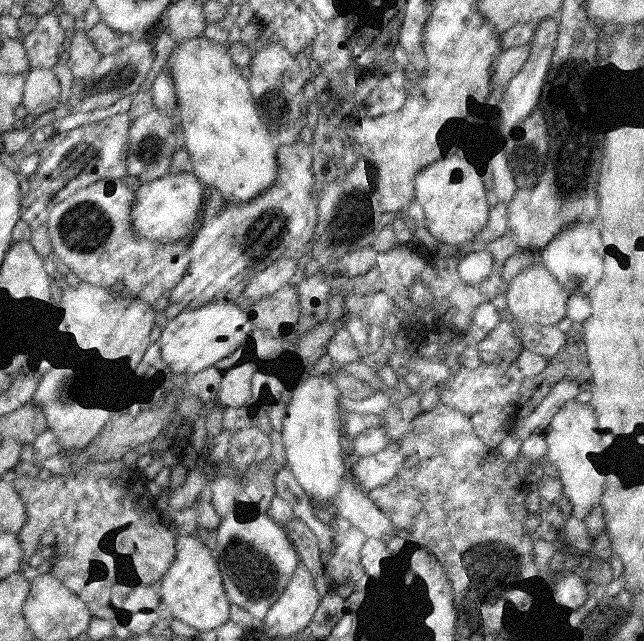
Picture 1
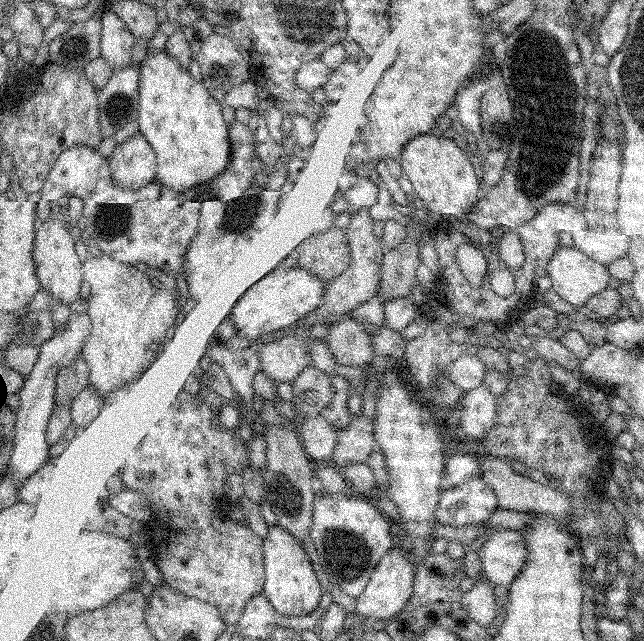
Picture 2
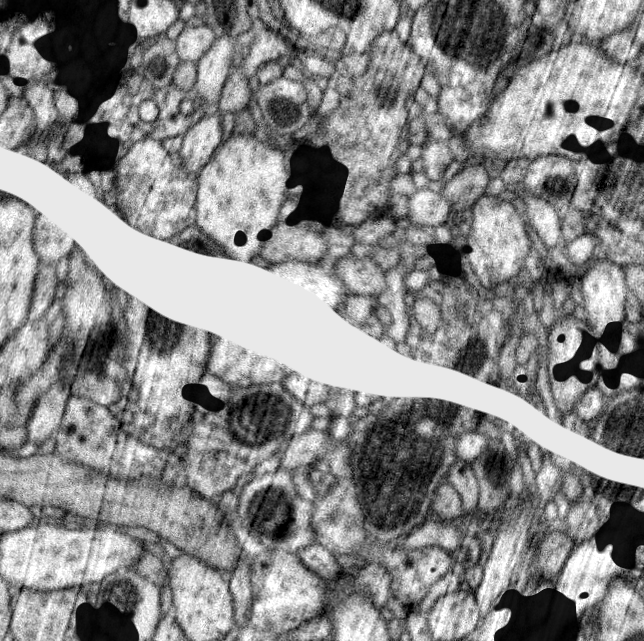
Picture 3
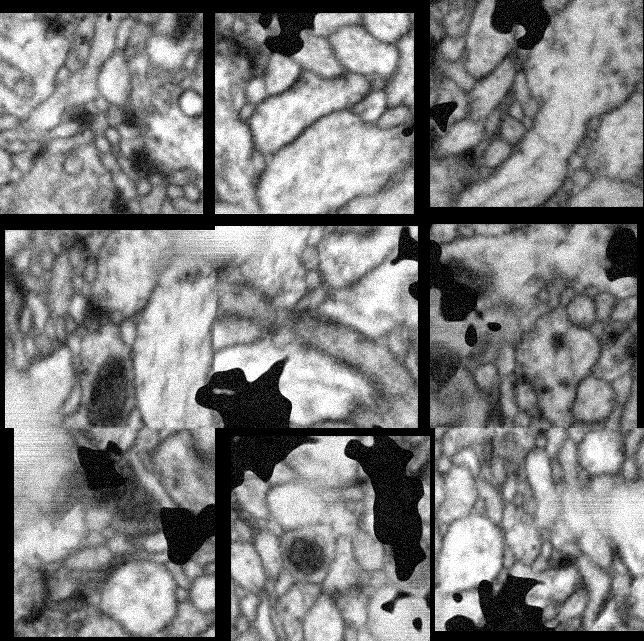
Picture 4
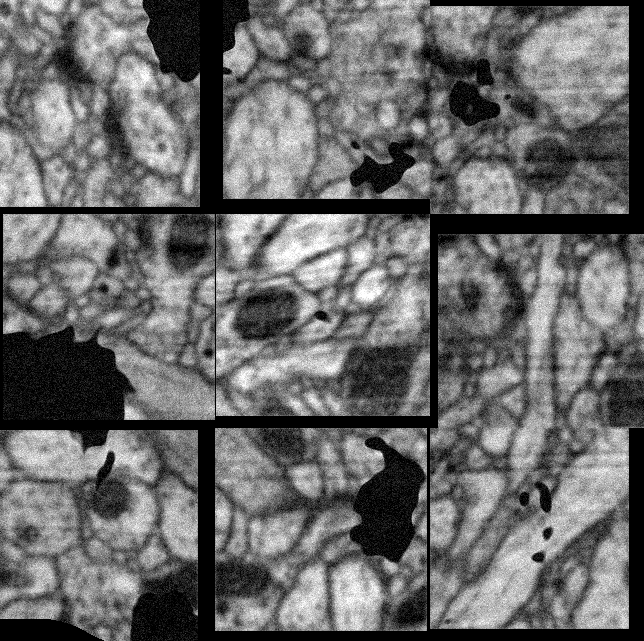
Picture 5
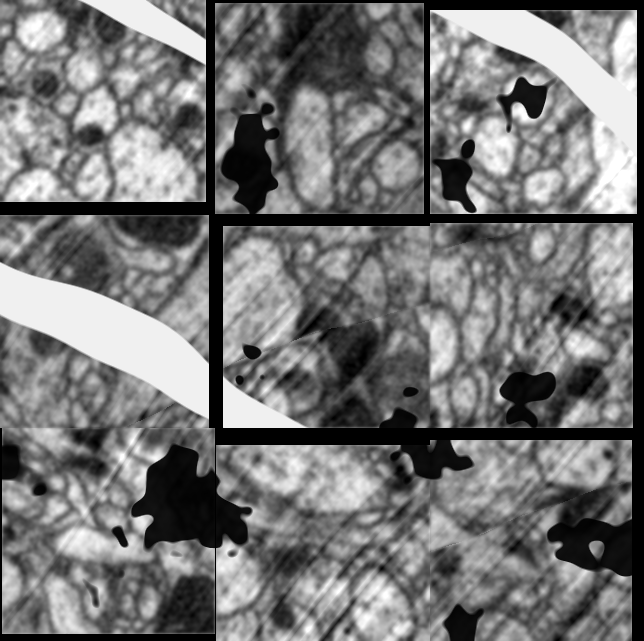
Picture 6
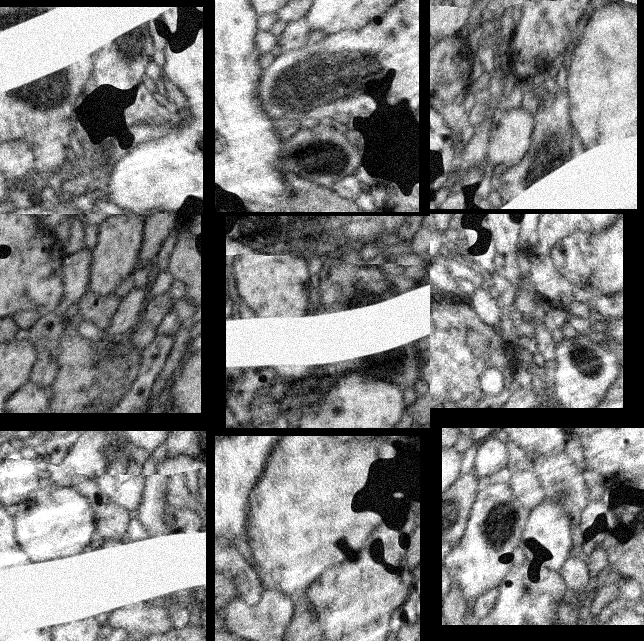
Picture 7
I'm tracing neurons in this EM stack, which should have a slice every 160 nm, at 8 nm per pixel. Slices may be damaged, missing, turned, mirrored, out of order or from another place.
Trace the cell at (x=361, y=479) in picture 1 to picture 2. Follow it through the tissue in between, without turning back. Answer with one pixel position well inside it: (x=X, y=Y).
(x=477, y=409)

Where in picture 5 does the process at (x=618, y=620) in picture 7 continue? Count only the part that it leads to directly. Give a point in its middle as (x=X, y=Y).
(x=334, y=165)

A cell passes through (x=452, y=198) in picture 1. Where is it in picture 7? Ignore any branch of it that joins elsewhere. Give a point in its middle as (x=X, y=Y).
(x=274, y=282)

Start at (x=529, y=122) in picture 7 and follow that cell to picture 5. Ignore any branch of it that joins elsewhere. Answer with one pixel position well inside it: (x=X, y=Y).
(x=82, y=235)

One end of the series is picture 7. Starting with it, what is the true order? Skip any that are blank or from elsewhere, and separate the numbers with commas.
7, 4, 5, 3, 6, 2, 1

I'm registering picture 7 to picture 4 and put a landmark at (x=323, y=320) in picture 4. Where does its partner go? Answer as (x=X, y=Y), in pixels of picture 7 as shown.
(x=183, y=134)

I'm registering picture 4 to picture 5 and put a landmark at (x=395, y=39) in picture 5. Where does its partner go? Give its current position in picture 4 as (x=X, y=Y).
(x=77, y=177)

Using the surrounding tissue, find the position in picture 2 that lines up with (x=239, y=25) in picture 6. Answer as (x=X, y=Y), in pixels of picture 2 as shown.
(x=337, y=416)

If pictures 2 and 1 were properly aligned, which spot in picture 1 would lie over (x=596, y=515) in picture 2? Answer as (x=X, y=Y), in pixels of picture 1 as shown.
(x=482, y=557)

